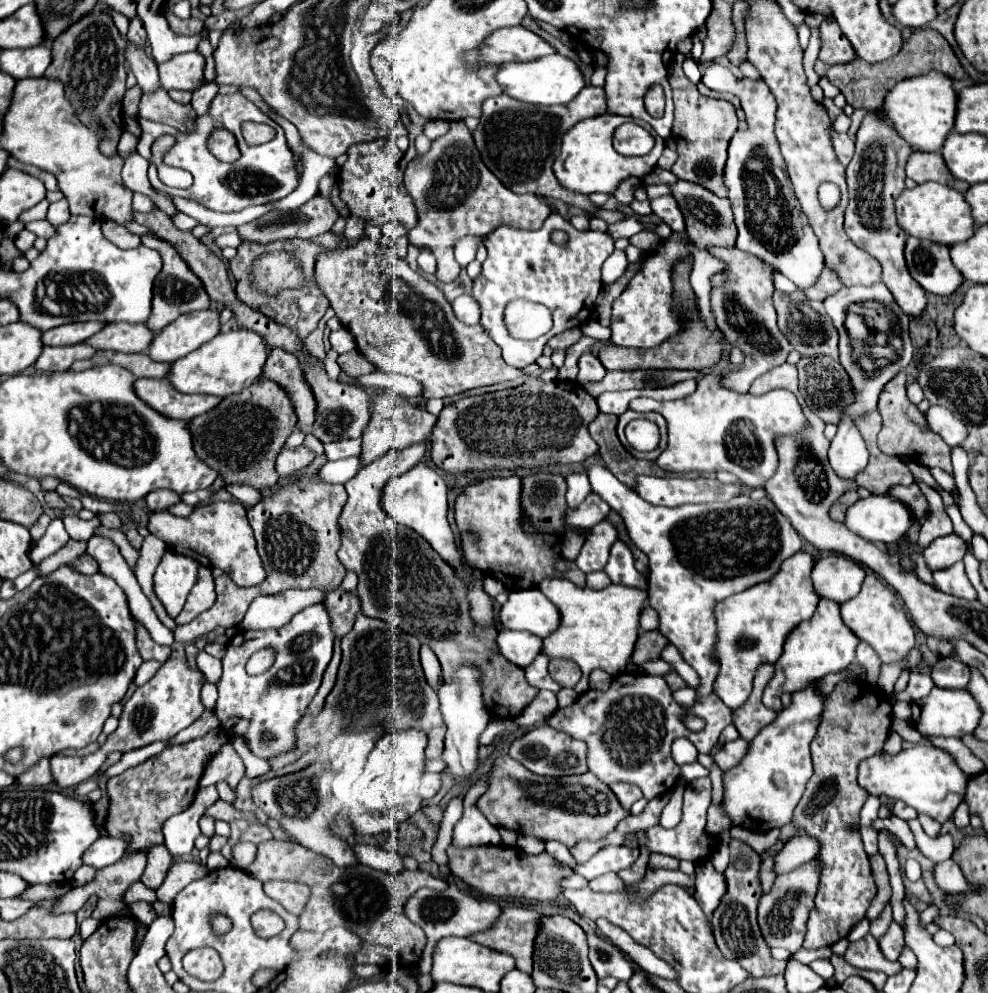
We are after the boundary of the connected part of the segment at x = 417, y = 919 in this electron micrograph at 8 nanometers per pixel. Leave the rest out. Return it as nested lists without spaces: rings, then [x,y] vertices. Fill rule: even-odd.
[[[450,886],[448,890],[440,892],[440,890],[432,890],[432,888],[420,888],[416,894],[412,894],[412,898],[408,898],[406,906],[404,906],[408,918],[418,924],[428,942],[420,960],[420,972],[428,974],[432,968],[432,954],[436,948],[436,942],[440,938],[446,936],[470,936],[476,932],[484,932],[488,928],[492,928],[502,912],[502,908],[494,902],[494,900],[486,900],[486,898],[474,898],[470,894],[460,892],[456,886]]]

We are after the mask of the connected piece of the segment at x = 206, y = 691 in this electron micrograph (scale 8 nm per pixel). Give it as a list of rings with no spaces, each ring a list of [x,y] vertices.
[[[206,680],[204,682],[204,688],[202,688],[202,704],[206,706],[206,710],[212,710],[216,706],[216,698],[218,698],[216,686]]]

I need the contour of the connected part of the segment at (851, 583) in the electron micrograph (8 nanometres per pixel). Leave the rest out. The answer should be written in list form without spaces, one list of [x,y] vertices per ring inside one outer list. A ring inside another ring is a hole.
[[[830,554],[816,562],[812,570],[812,582],[822,598],[846,602],[860,592],[866,572],[862,566],[842,554]]]

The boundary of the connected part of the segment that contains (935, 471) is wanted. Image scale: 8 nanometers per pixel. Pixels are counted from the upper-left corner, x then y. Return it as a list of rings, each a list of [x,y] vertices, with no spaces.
[[[930,468],[930,472],[932,472],[932,476],[936,478],[936,482],[946,490],[946,492],[950,492],[952,496],[954,496],[954,502],[958,506],[960,502],[960,496],[958,496],[958,492],[956,492],[956,486],[954,486],[954,478],[948,474],[948,472],[944,472],[944,470],[940,470],[940,468]]]

